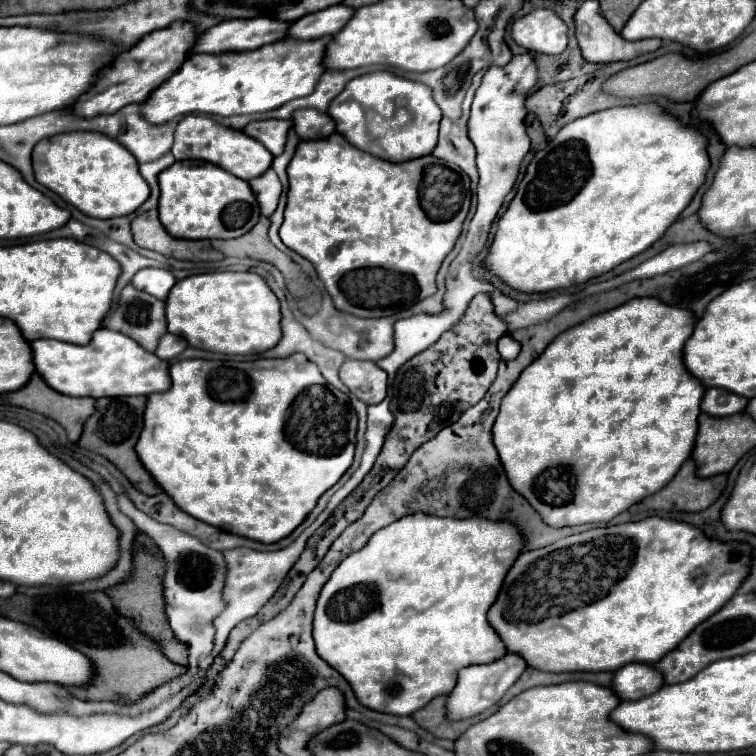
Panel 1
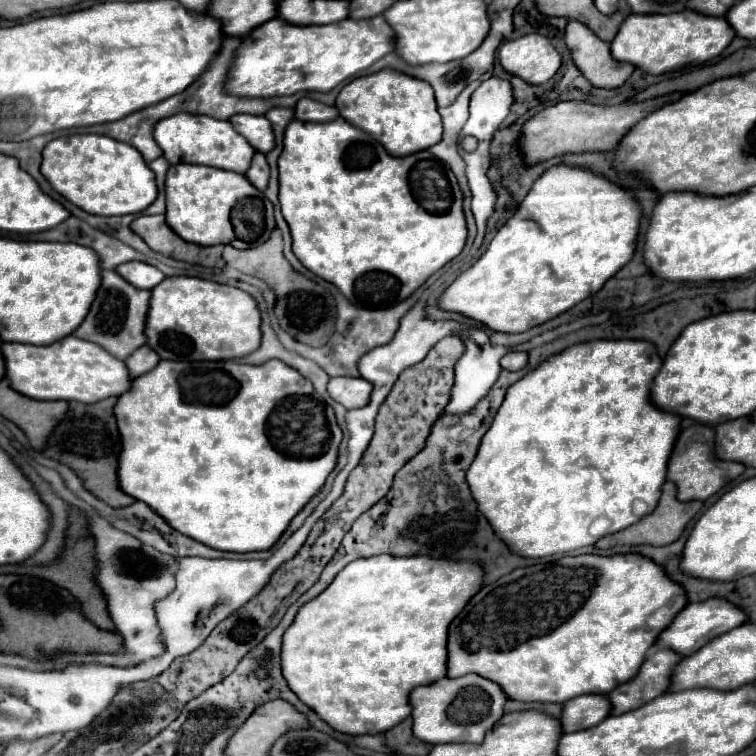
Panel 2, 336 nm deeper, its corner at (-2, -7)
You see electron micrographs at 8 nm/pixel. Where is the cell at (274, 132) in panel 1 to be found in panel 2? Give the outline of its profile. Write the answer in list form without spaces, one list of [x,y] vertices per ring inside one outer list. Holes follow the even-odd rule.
[[[233,115],[229,119],[229,123],[233,125],[233,129],[237,133],[241,133],[255,151],[267,153],[275,147],[275,137],[273,137],[273,129],[271,123],[265,117],[257,117],[257,115]]]

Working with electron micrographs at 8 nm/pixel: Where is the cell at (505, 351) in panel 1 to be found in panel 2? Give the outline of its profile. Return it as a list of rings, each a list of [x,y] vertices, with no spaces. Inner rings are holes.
[[[511,351],[501,359],[501,367],[507,371],[519,371],[523,367],[527,367],[527,353],[517,353]]]

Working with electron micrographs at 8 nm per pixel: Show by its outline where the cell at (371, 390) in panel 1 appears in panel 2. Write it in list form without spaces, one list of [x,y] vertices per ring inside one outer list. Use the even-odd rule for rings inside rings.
[[[333,377],[327,383],[327,393],[345,409],[359,409],[367,405],[371,385],[359,377]]]

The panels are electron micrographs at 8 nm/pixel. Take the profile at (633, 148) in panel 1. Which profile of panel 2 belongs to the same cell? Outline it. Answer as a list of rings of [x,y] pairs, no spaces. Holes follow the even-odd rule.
[[[557,165],[557,167],[551,167],[549,171],[545,171],[531,187],[531,191],[527,193],[527,197],[521,201],[519,209],[515,211],[515,215],[495,233],[495,239],[489,243],[487,251],[469,267],[465,269],[447,289],[445,293],[437,299],[437,305],[439,309],[443,311],[453,311],[453,313],[461,313],[469,319],[475,319],[483,325],[487,325],[491,331],[501,331],[501,333],[523,333],[535,325],[541,325],[565,311],[569,311],[571,307],[575,307],[579,301],[587,299],[591,293],[597,293],[603,283],[613,277],[631,257],[633,257],[633,251],[635,251],[635,241],[637,241],[637,231],[639,231],[639,205],[635,203],[633,195],[629,191],[625,191],[623,187],[607,181],[605,177],[601,175],[593,175],[591,171],[585,171],[585,169],[579,169],[579,167],[565,167],[565,165]]]

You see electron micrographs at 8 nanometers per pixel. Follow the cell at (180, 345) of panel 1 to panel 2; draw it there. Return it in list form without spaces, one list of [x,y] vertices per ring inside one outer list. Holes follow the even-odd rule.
[[[143,345],[143,347],[139,347],[137,351],[133,351],[133,353],[125,359],[125,365],[127,365],[127,369],[129,369],[131,379],[135,379],[135,377],[151,371],[159,361],[161,361],[159,355],[155,355],[155,351],[151,351],[151,347]]]

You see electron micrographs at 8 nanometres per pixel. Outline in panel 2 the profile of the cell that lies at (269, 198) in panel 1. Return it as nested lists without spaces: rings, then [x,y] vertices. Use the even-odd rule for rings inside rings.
[[[255,153],[255,155],[253,155],[251,167],[249,167],[249,171],[245,173],[245,177],[247,177],[259,191],[263,191],[263,189],[267,187],[267,181],[269,181],[269,165],[267,165],[263,153]]]

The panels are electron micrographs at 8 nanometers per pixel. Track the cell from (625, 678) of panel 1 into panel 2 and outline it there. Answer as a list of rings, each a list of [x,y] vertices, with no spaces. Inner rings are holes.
[[[581,695],[563,705],[563,713],[559,717],[563,733],[583,731],[587,727],[595,727],[601,723],[611,711],[611,703],[605,695]]]

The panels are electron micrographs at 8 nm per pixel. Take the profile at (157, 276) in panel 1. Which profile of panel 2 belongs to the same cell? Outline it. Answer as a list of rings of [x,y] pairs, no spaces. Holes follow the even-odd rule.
[[[141,261],[123,263],[115,271],[119,275],[123,275],[123,279],[127,279],[131,285],[135,285],[139,289],[153,289],[157,283],[161,283],[165,279],[165,275],[157,267],[141,263]]]

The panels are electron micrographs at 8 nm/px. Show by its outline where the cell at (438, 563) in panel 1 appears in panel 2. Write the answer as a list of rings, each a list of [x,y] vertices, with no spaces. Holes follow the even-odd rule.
[[[379,555],[371,559],[357,559],[349,563],[335,579],[333,583],[315,599],[305,603],[299,611],[291,627],[283,635],[283,647],[281,647],[281,673],[289,685],[289,689],[307,705],[311,707],[319,719],[323,719],[329,727],[333,727],[339,733],[345,735],[377,735],[385,733],[391,727],[399,725],[403,719],[411,715],[411,705],[407,703],[407,695],[411,689],[419,685],[431,685],[437,679],[445,677],[445,659],[447,651],[443,651],[443,639],[447,639],[447,623],[459,615],[463,609],[463,603],[479,591],[479,567],[471,567],[471,563],[447,563],[447,559],[423,559],[423,557],[391,557],[391,555]]]

